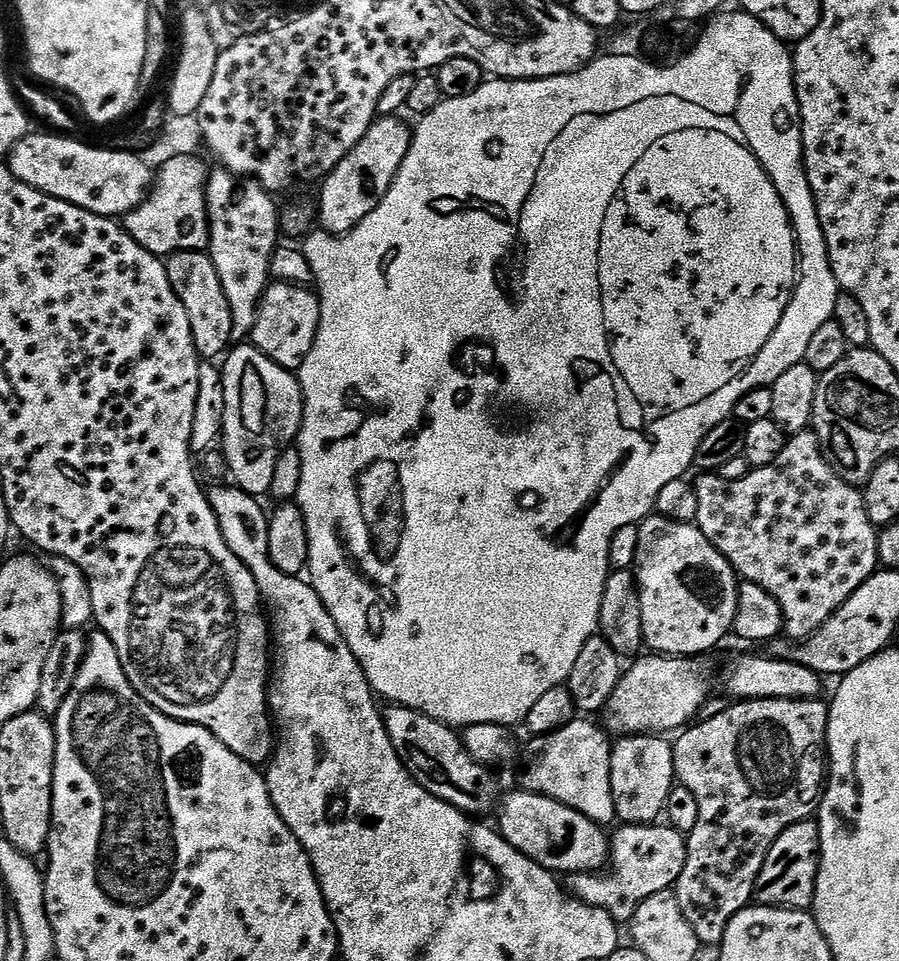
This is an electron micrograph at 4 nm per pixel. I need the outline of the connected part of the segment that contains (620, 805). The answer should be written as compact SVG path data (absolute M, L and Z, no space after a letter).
M663 735L624 736L612 745L612 785L616 815L628 826L655 824L665 815L668 799L677 783L673 745Z

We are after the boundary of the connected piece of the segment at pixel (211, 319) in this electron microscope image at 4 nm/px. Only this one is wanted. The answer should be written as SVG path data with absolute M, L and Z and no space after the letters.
M204 250L176 252L167 257L166 267L170 286L174 286L174 294L178 294L182 306L186 306L196 352L205 361L212 360L215 356L223 357L233 343L231 340L234 317L230 310L230 302L226 302L226 290L222 290L222 282L218 278L218 270L211 255Z

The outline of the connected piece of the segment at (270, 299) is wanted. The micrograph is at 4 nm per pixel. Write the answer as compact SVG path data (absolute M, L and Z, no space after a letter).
M279 282L269 283L260 300L260 314L255 317L252 328L251 343L266 358L273 360L278 366L289 370L299 370L302 362L306 362L306 354L314 346L314 338L320 329L320 297L311 287L298 284L282 284Z

